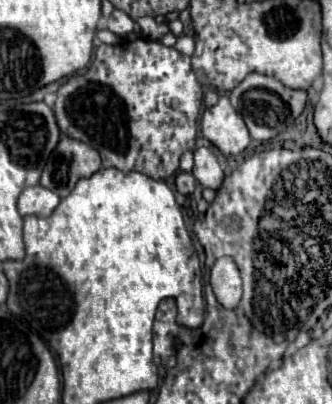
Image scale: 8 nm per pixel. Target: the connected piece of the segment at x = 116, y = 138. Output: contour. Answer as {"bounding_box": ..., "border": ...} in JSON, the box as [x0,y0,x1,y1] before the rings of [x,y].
{"bounding_box":[54,38,202,180],"border":[[[140,38],[116,46],[100,44],[92,66],[82,74],[70,76],[58,88],[54,116],[62,134],[90,144],[102,156],[104,168],[142,172],[150,178],[164,180],[178,170],[180,156],[186,150],[194,150],[200,108],[202,86],[192,70],[190,56],[180,54],[176,48],[168,48],[162,42]]]}

